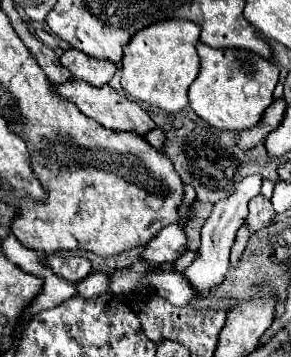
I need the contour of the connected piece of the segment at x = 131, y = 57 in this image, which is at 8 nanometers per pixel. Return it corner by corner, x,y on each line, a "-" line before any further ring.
164,20
132,36
128,46
124,48
124,58
122,58
122,86
126,94
130,94
136,100
158,106
166,112
172,112
172,114
180,112
188,104
188,88
200,72
200,58
196,52
198,38
200,38
200,26
188,20

